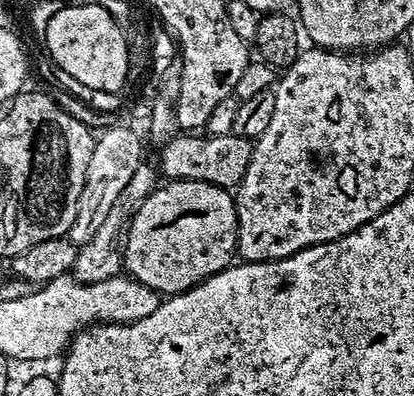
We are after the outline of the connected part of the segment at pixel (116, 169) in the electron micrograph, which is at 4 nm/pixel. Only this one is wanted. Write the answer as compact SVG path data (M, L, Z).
M110 127L94 140L92 161L88 161L88 173L84 177L84 189L80 189L80 201L76 204L76 218L70 226L68 238L77 247L82 247L100 230L100 224L108 217L108 209L116 205L116 197L124 193L132 173L143 166L142 139L130 127Z

